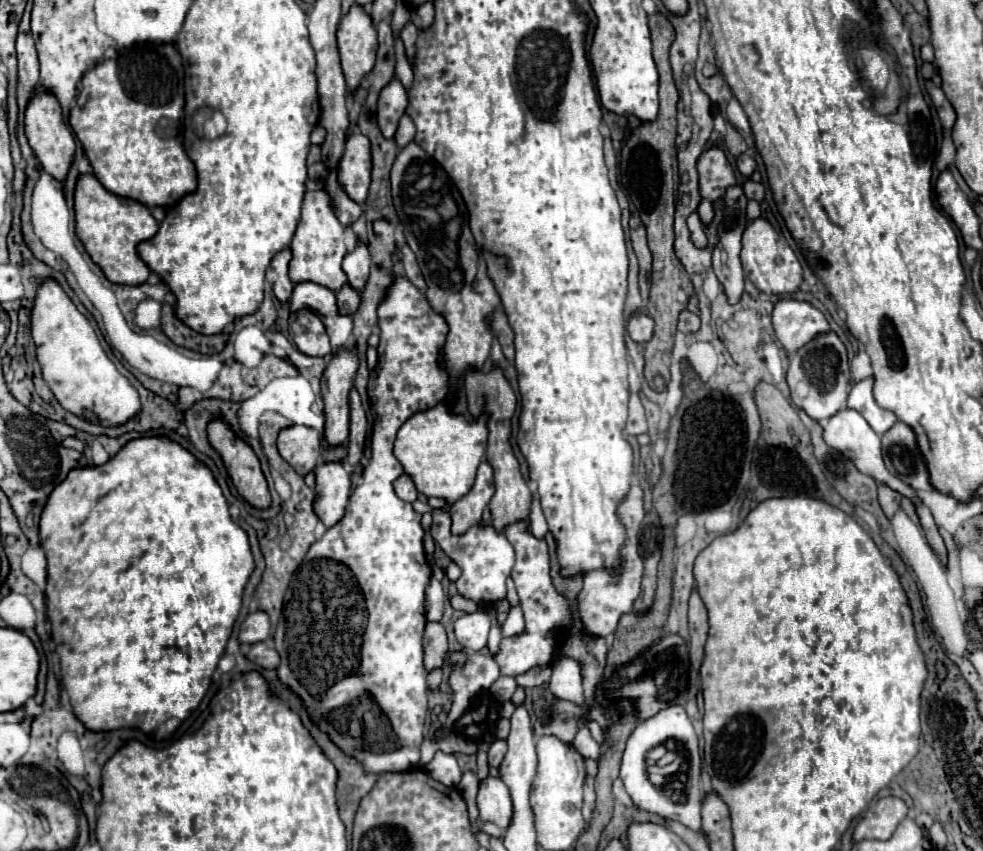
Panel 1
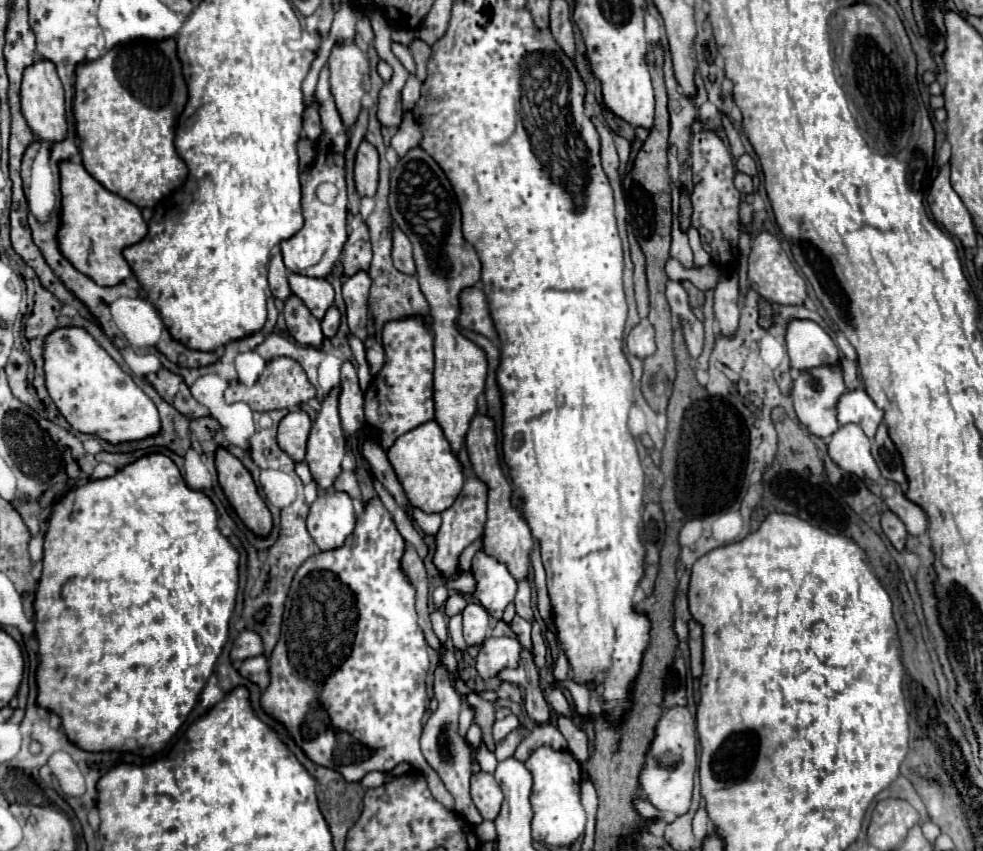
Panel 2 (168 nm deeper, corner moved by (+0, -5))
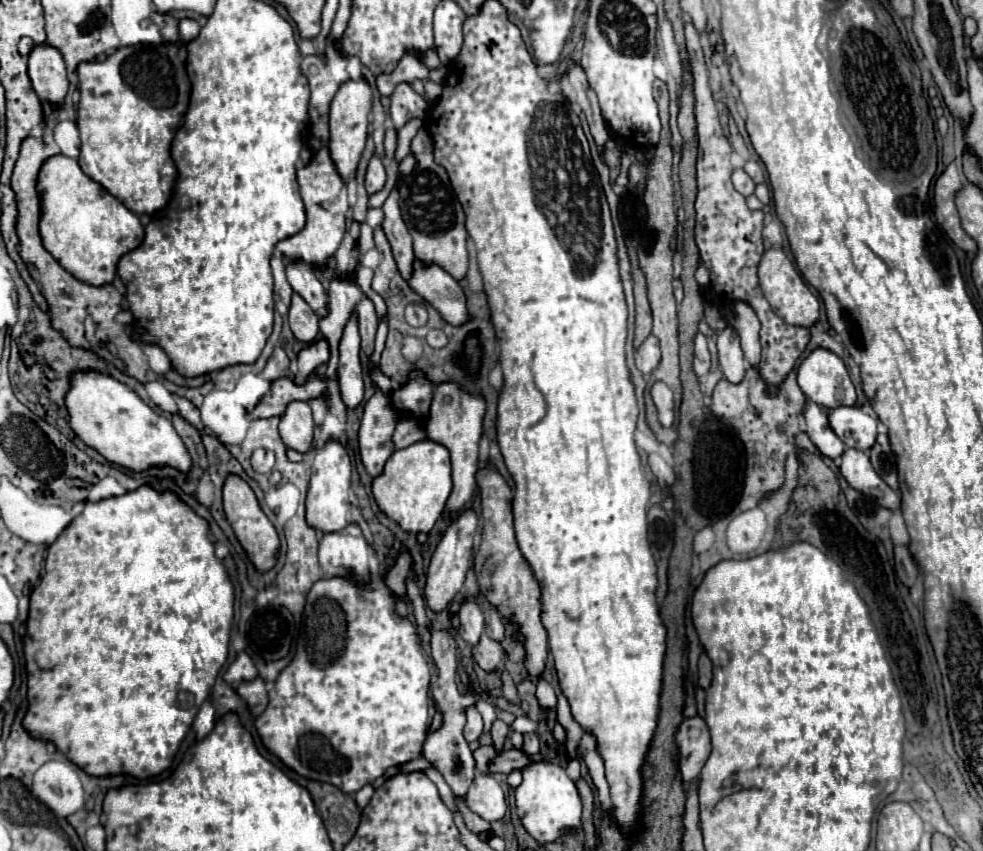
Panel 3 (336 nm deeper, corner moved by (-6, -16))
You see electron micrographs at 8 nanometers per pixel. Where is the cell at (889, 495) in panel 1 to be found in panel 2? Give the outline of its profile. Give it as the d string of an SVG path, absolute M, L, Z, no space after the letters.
M890 509L882 513L882 531L886 533L886 537L890 539L890 543L892 543L898 551L904 549L908 531L906 531L904 523L900 521L900 517L896 517L896 513L892 513Z

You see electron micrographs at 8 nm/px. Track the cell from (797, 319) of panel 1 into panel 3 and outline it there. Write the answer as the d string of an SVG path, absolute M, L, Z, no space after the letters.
M816 348L800 364L798 386L810 402L826 410L856 404L856 390L842 358L824 348Z

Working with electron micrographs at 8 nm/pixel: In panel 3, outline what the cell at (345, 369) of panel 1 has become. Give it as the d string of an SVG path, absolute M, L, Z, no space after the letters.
M338 440L314 450L312 478L306 494L306 522L320 532L338 532L350 524L350 458Z

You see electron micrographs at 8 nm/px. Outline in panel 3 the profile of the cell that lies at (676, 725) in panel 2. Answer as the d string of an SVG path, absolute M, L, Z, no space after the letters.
M686 718L678 728L676 742L680 744L680 774L684 782L690 782L710 756L710 733L704 718Z

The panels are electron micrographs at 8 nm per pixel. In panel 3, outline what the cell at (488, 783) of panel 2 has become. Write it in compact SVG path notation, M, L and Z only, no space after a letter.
M476 774L464 796L466 806L488 822L500 820L506 812L506 796L502 786L490 774Z

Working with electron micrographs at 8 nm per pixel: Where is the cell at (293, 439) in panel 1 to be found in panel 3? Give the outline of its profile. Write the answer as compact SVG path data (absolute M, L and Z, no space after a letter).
M296 400L294 404L288 404L286 412L280 416L278 428L280 428L280 438L288 448L306 454L310 450L312 432L314 432L314 422L308 402Z

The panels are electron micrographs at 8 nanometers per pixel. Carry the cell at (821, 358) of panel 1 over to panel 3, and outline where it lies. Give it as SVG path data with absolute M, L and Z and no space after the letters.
M810 402L804 410L804 418L806 418L806 432L810 436L810 440L814 442L814 446L828 458L838 458L846 446L844 442L832 432L832 428L828 426L828 410L822 410L818 404Z

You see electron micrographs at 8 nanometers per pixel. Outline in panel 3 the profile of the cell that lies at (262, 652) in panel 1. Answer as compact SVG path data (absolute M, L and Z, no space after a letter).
M256 678L252 682L242 682L236 692L240 694L240 698L248 704L248 710L252 716L260 716L268 704L268 692L266 692L266 684Z

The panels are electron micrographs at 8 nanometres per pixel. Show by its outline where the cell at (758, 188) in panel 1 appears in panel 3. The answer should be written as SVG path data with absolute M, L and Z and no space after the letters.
M736 168L734 174L732 174L732 182L734 182L734 188L744 194L744 196L750 196L756 188L756 184L752 182L752 178L742 170L742 168Z

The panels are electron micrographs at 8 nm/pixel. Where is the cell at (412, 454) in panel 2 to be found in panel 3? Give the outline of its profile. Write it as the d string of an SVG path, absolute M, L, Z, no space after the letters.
M422 440L408 448L396 450L386 462L382 476L376 476L372 480L372 494L376 498L378 508L390 520L400 524L402 530L412 534L432 530L444 510L450 492L450 452L432 440Z

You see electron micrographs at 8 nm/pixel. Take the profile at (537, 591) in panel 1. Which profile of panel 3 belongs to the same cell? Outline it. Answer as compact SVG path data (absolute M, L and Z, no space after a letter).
M482 634L478 644L472 646L472 656L478 662L478 666L486 672L496 670L504 660L506 660L506 653L501 643L492 640L490 636Z

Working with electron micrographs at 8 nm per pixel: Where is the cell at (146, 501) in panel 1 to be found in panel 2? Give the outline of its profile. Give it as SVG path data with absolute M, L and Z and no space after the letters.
M150 453L150 455L144 455L140 459L136 459L134 463L128 463L124 465L116 475L112 477L106 477L106 479L94 479L94 481L88 481L68 493L62 495L62 499L58 503L54 503L52 507L52 513L50 513L50 519L48 519L48 529L46 529L46 535L44 535L44 571L42 571L42 579L38 583L38 589L36 589L36 601L34 601L34 611L36 611L36 637L38 637L38 643L40 643L40 665L38 665L38 673L36 673L36 683L38 683L38 705L40 707L46 707L50 711L56 711L60 717L62 717L62 729L64 733L68 735L68 739L78 745L80 749L86 749L86 751L134 751L134 753L142 753L144 757L152 757L156 753L160 753L166 743L172 739L172 735L180 729L180 725L186 721L188 713L192 711L192 707L196 705L208 677L214 673L214 665L216 665L216 659L218 655L222 653L222 647L226 644L228 639L228 625L230 625L230 617L232 617L232 611L234 611L234 605L236 605L236 593L238 593L238 563L240 563L240 553L234 549L234 545L230 543L228 537L224 537L218 529L218 513L216 513L216 507L214 503L210 501L208 495L204 495L202 491L196 491L196 489L190 489L182 475L180 475L180 469L176 467L176 463L164 455L164 453Z

